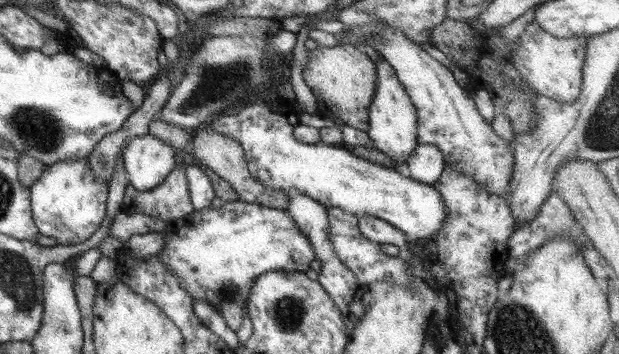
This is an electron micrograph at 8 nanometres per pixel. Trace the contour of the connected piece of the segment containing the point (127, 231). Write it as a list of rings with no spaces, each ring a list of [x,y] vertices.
[[[141,212],[134,214],[118,213],[114,218],[110,227],[112,233],[123,244],[132,236],[132,234],[148,234],[149,232],[166,233],[167,220],[160,217],[148,216]]]

